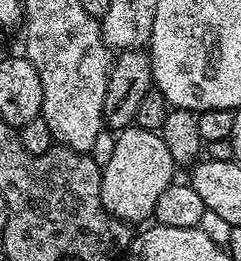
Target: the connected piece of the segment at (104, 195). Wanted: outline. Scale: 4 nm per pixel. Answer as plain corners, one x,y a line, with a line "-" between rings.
128,127
118,134
115,146
102,162
103,178
101,179
101,199
103,205
117,219
128,223
146,222
154,214
155,204
165,191
176,180
177,166
165,147
158,132

